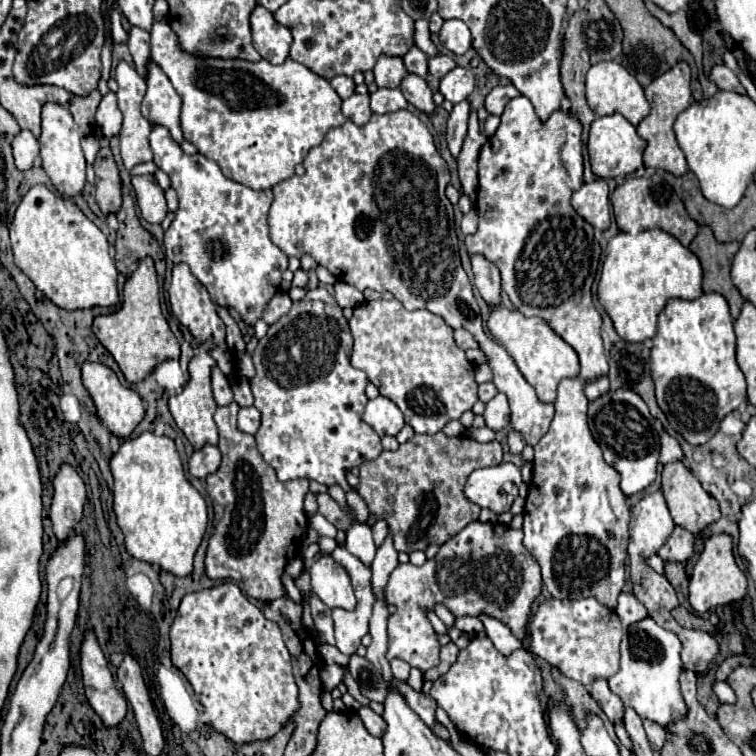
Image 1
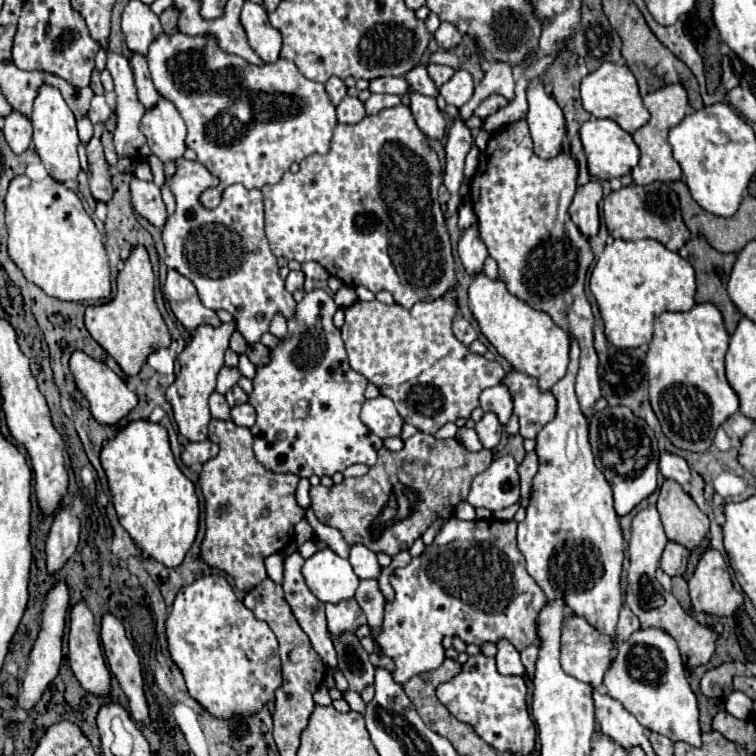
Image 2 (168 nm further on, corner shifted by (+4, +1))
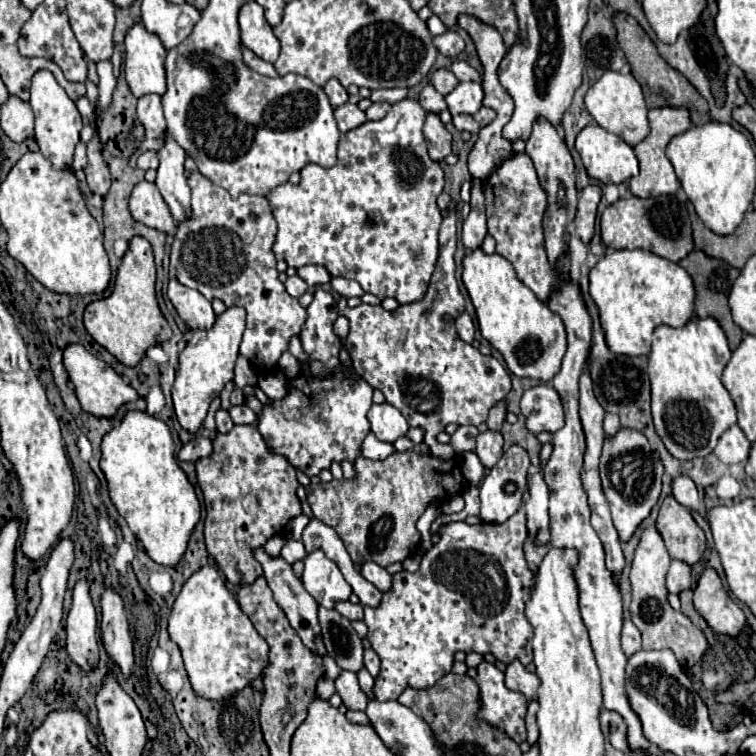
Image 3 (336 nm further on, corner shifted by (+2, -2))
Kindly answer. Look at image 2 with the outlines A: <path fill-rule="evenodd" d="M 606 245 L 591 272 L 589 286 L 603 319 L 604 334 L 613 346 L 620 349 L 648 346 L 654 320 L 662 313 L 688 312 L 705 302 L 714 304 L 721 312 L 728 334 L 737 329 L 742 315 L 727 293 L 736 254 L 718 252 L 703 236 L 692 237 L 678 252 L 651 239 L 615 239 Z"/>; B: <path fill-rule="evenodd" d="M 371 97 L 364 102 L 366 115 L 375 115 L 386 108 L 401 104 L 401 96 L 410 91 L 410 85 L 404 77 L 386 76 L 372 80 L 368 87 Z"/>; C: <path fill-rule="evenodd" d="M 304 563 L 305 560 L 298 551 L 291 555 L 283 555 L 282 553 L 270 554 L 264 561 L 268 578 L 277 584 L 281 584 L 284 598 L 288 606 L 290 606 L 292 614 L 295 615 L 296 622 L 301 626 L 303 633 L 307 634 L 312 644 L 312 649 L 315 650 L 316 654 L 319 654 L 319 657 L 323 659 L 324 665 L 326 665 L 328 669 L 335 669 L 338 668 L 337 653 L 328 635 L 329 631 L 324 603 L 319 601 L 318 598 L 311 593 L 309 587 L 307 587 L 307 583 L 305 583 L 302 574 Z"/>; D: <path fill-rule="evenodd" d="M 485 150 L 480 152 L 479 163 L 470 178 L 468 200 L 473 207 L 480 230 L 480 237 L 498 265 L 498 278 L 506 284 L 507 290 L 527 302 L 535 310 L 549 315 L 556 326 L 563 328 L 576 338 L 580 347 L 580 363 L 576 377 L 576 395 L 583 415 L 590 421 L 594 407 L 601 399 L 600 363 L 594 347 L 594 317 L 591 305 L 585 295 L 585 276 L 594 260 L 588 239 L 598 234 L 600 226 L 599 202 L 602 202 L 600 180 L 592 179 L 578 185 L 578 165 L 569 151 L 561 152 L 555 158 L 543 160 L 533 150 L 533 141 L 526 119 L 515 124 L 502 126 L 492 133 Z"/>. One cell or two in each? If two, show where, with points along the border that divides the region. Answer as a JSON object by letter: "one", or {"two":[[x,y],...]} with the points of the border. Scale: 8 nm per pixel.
{"A":{"two":[[678,252],[694,271],[694,301],[696,303]]},"B":{"two":[[371,93],[393,93],[400,97]]},"C":{"two":[[284,555],[283,570],[281,584]]},"D":{"two":[[578,185],[570,201],[568,214],[578,230],[587,239]]}}

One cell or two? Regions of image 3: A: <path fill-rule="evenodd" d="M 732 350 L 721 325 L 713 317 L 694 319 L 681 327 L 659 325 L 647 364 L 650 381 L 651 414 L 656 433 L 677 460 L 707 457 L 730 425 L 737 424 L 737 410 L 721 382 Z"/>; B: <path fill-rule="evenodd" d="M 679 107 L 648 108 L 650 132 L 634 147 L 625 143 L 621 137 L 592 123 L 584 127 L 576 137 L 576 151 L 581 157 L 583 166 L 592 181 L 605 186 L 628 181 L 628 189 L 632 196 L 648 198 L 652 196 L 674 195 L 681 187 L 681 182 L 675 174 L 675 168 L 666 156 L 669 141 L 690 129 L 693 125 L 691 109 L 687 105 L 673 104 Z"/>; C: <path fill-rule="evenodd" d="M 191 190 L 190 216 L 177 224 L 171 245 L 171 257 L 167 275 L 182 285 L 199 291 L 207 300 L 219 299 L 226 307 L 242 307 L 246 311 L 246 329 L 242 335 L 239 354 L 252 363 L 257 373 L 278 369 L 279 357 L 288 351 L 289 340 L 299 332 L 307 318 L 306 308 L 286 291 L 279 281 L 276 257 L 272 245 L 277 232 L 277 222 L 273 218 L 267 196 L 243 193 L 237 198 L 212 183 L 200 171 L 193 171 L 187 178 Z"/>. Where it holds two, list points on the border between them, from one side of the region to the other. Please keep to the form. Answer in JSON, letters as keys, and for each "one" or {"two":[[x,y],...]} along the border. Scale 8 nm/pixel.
{"A":"one","B":{"two":[[634,147],[633,152],[638,161],[639,171],[627,180]]},"C":"one"}

